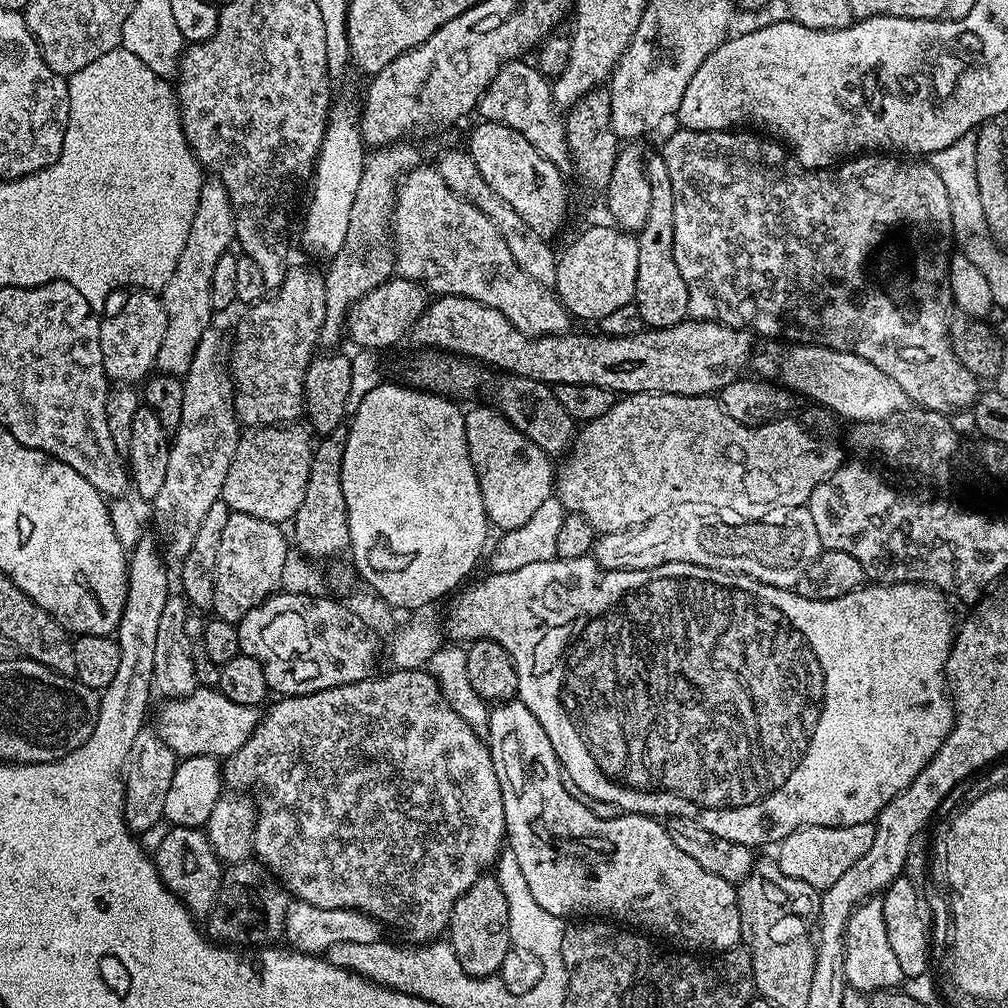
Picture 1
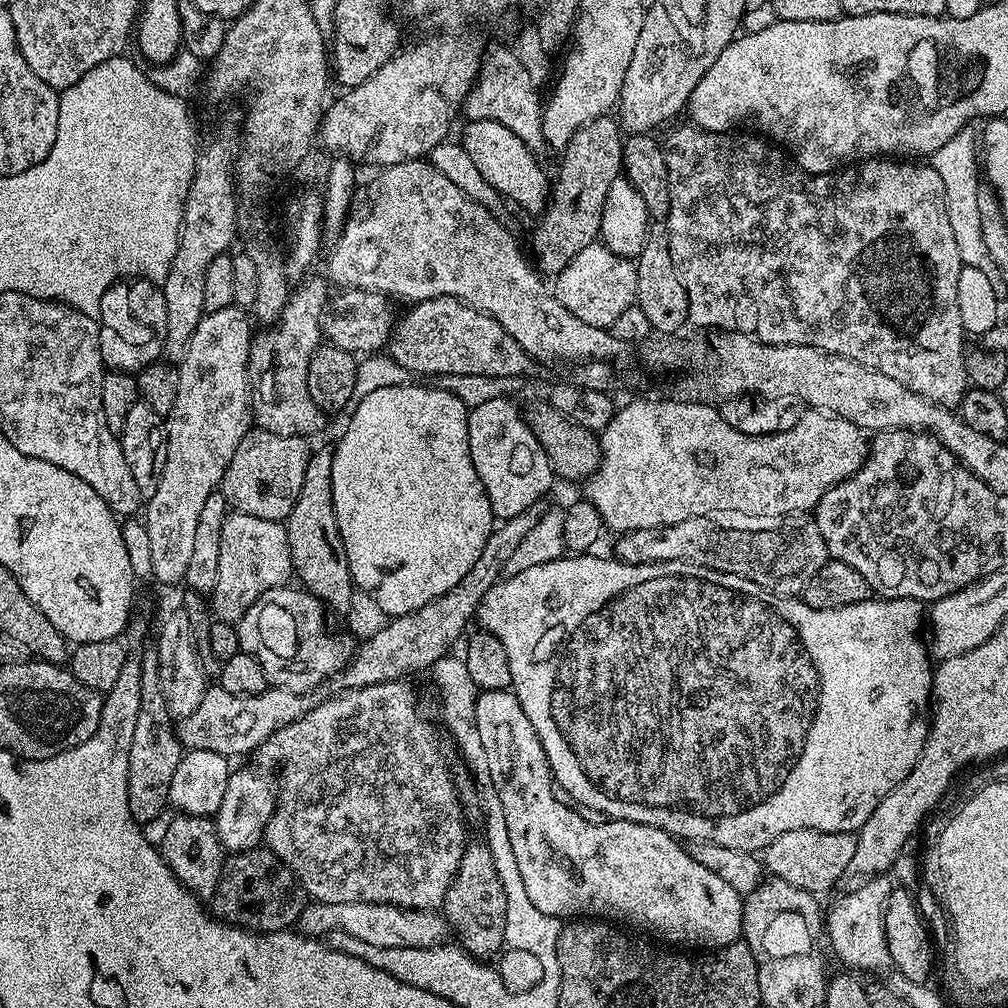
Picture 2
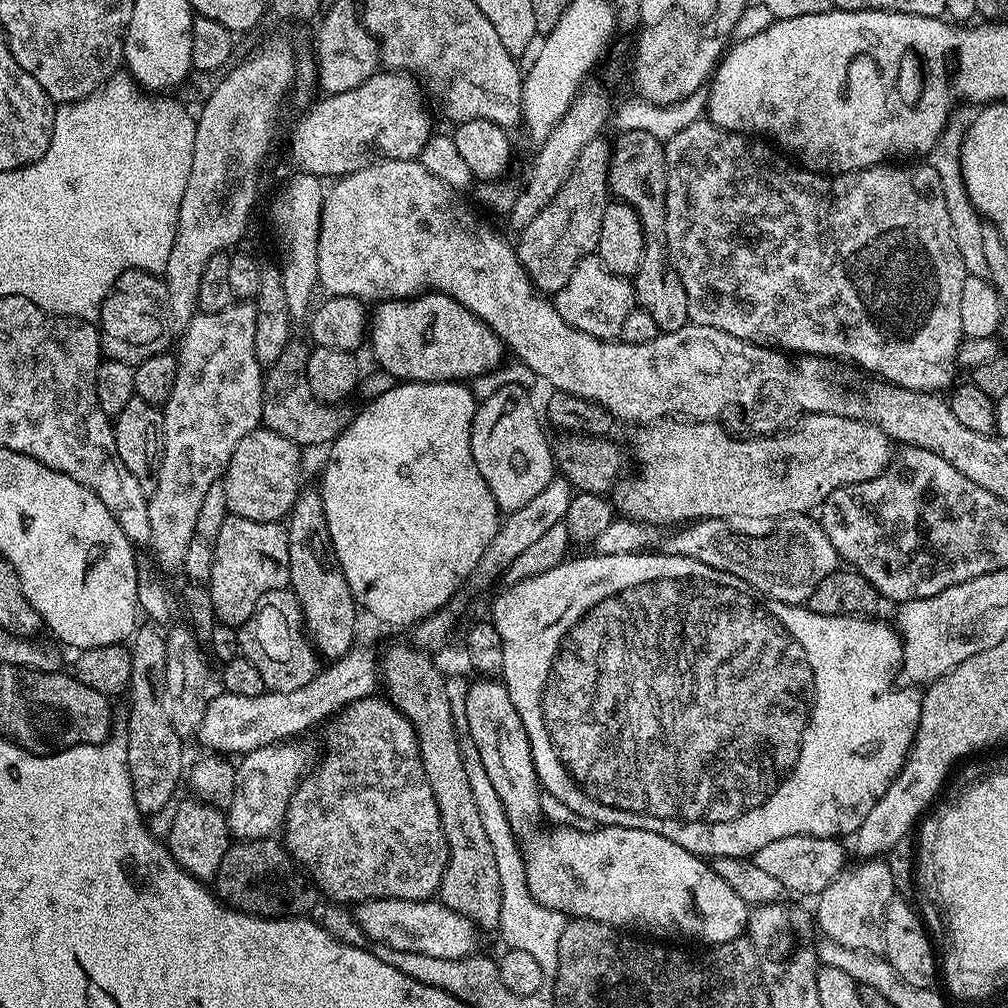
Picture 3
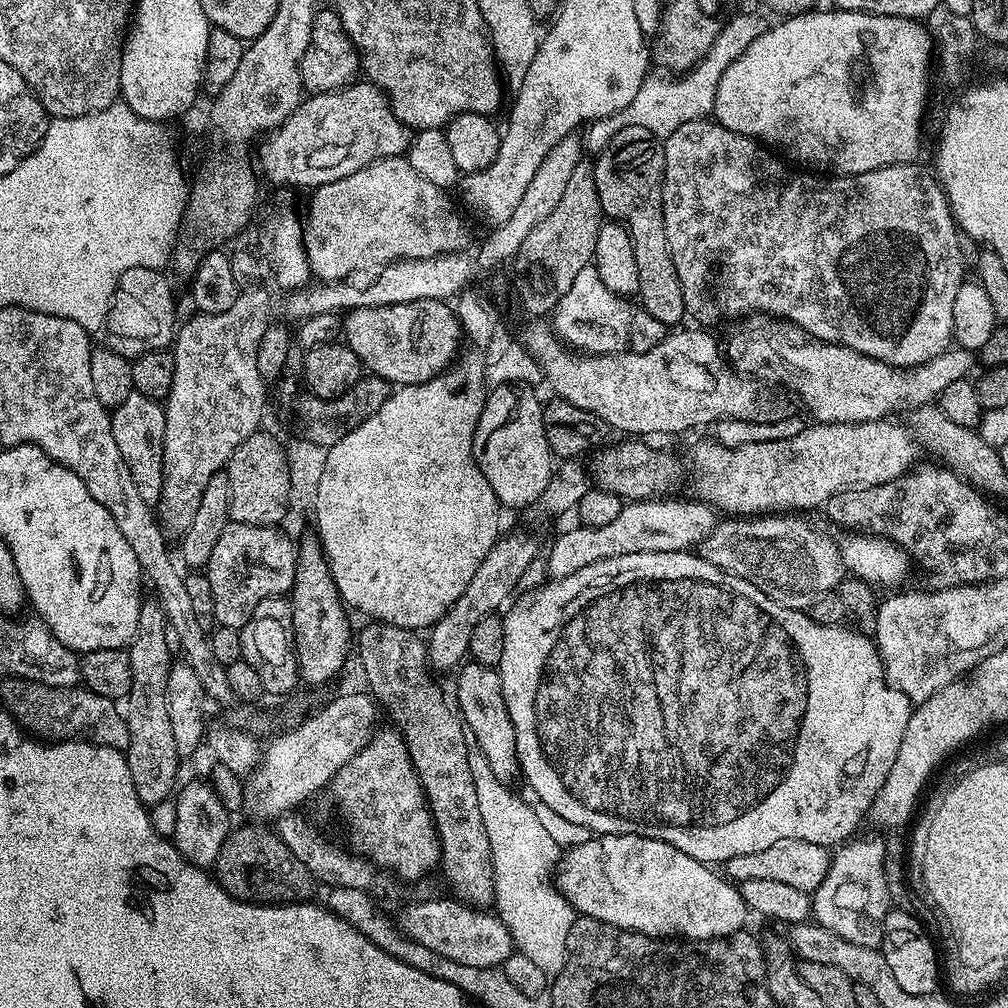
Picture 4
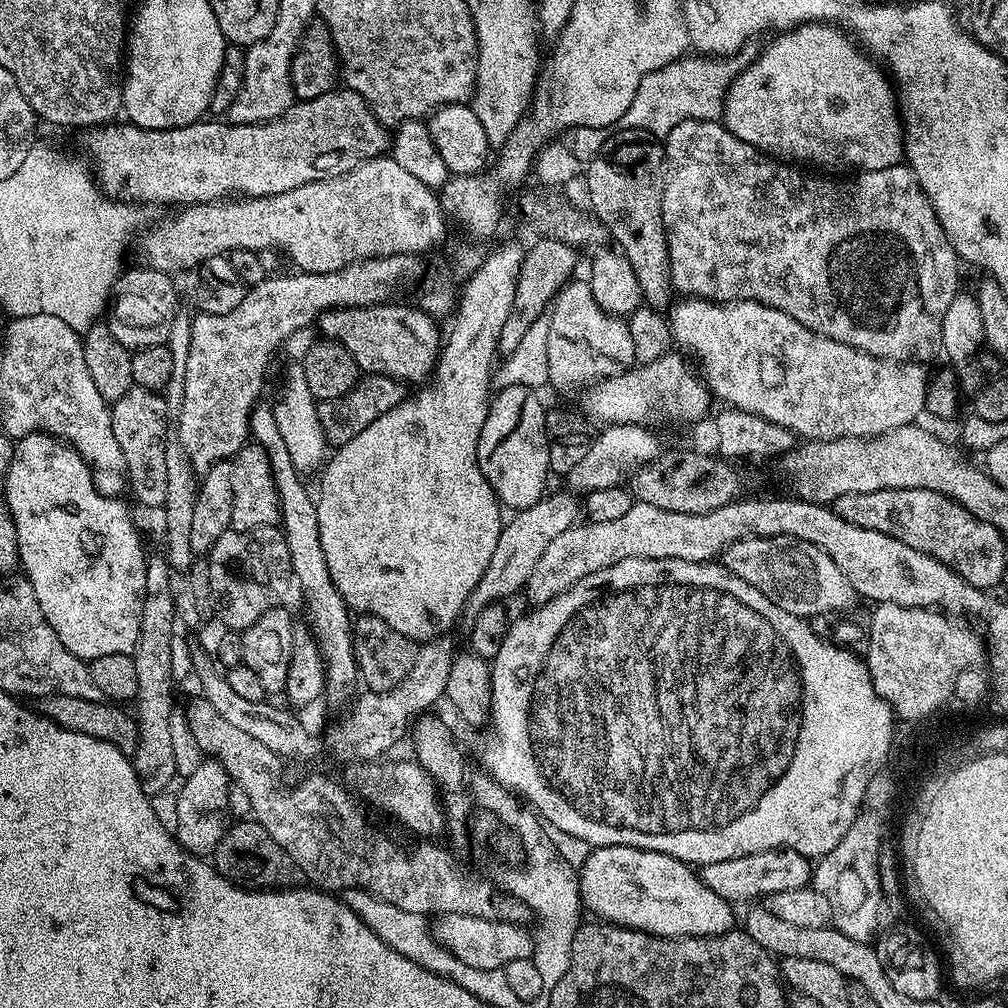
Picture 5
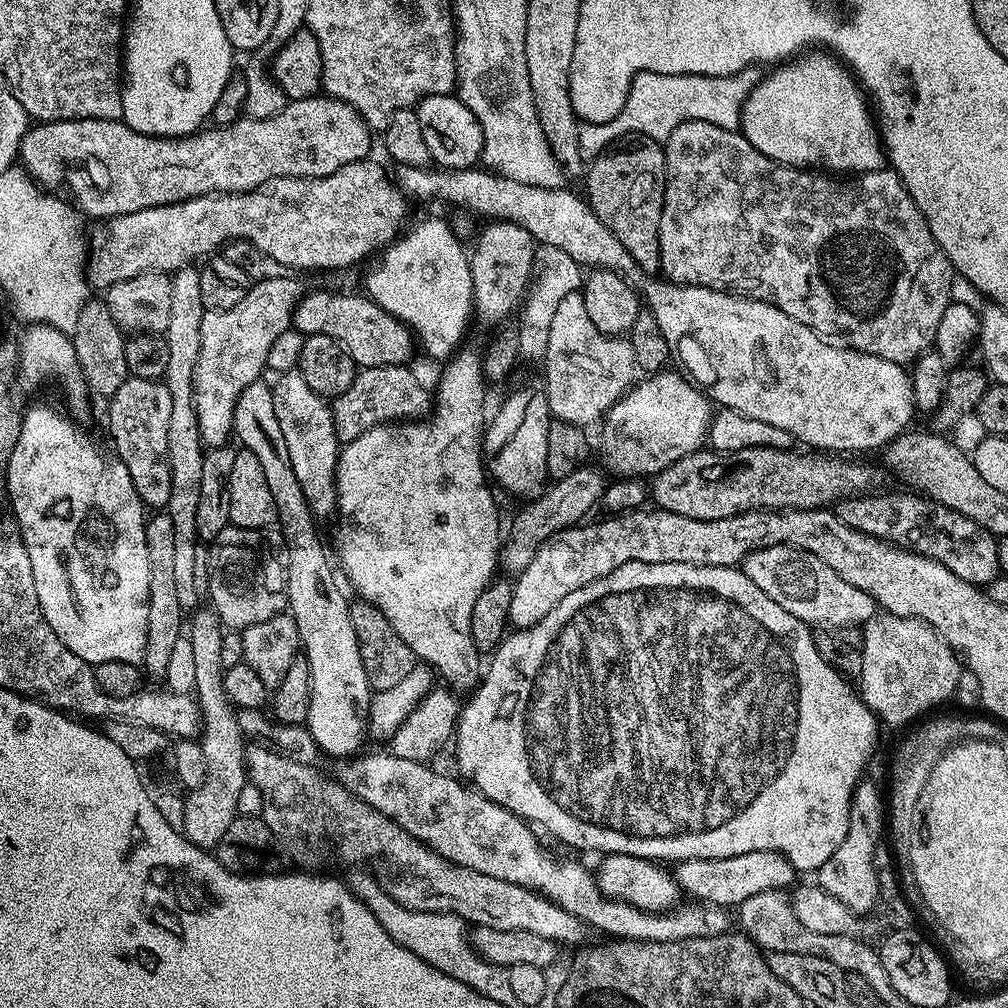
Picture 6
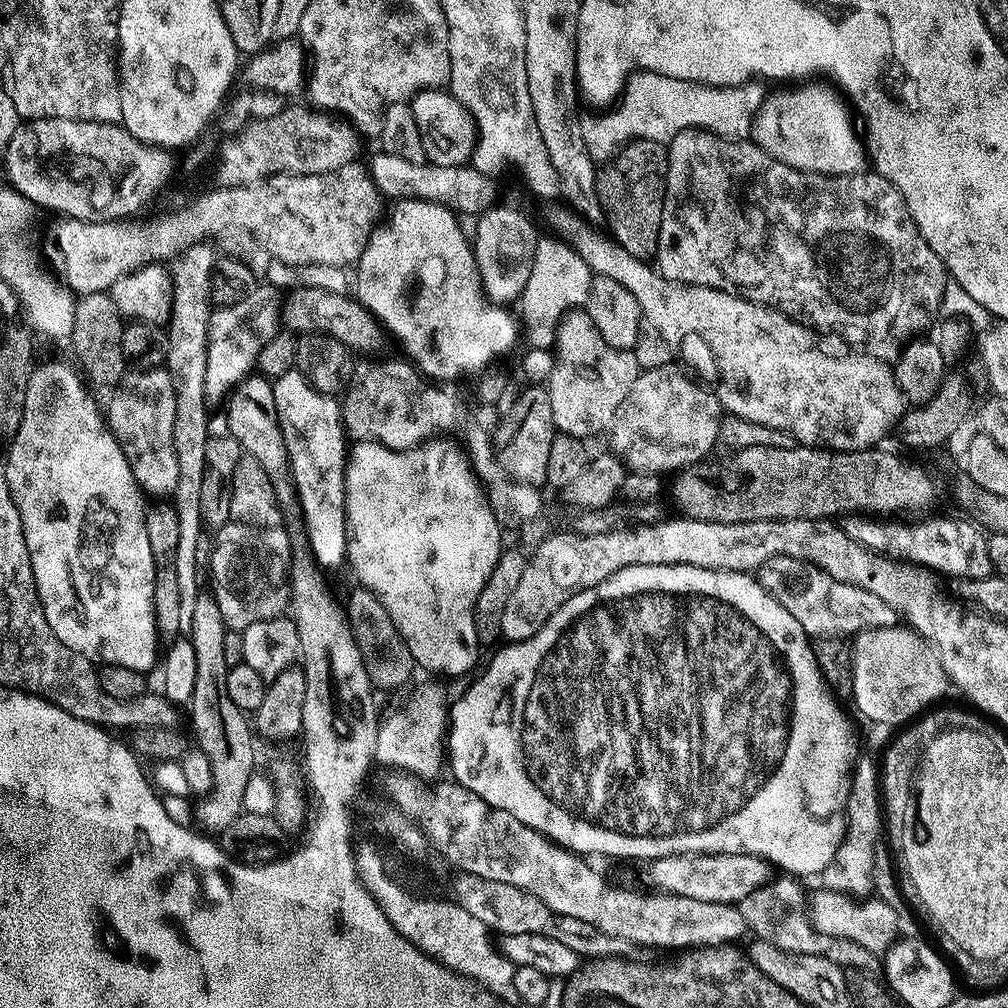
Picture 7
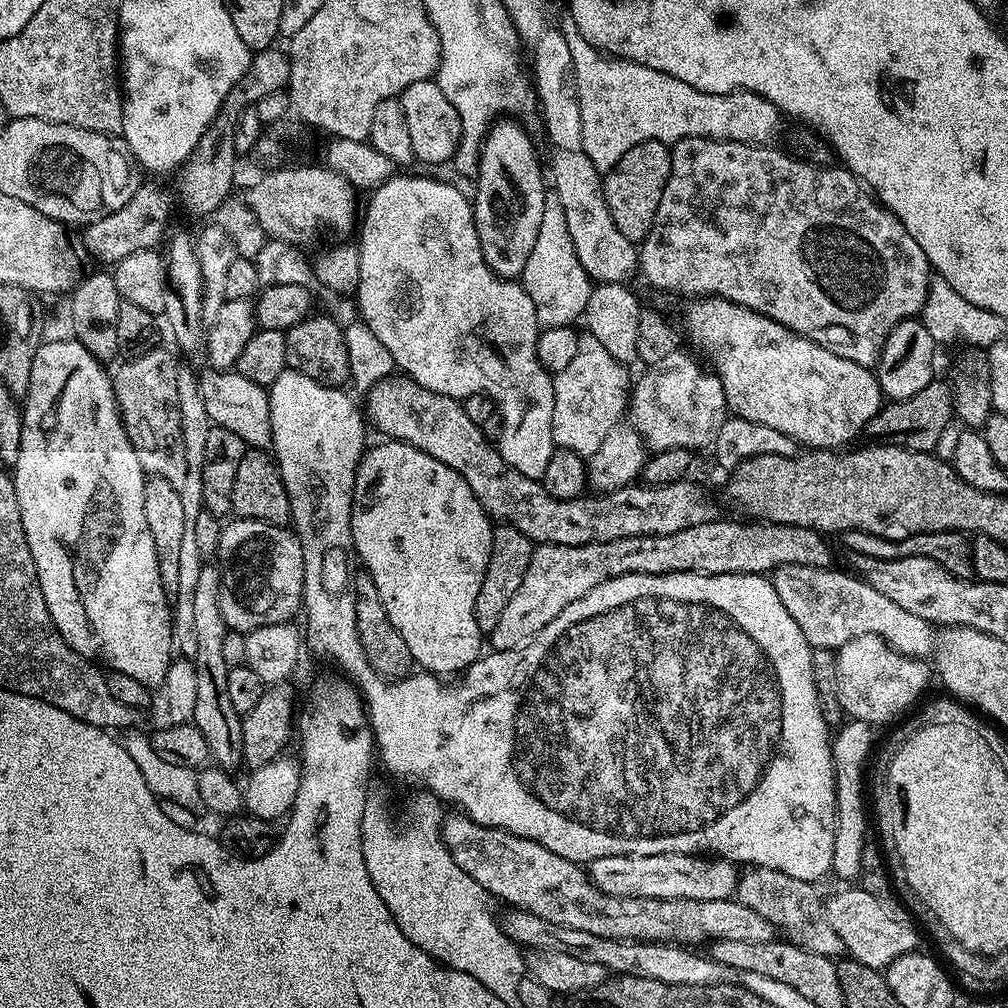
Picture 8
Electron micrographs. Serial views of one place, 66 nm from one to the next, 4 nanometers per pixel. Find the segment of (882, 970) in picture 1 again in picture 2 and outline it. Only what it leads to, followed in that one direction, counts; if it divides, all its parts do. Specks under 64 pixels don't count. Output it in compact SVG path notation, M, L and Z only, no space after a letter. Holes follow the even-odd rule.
M887 875L874 876L857 883L853 892L840 896L826 912L826 933L832 943L832 952L845 964L845 969L860 972L880 972L892 968L890 946L886 942L884 911L894 887ZM889 880L889 881L888 881ZM852 968L857 968L852 969ZM860 971L860 972L859 972Z

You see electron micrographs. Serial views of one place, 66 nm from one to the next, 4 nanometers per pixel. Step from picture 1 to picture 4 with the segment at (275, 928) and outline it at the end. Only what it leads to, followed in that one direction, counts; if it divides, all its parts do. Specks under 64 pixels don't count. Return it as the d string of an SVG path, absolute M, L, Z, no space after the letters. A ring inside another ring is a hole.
M248 822L245 828L233 827L214 865L215 879L234 898L251 904L306 904L318 889L315 876L290 854L286 842L271 827Z

